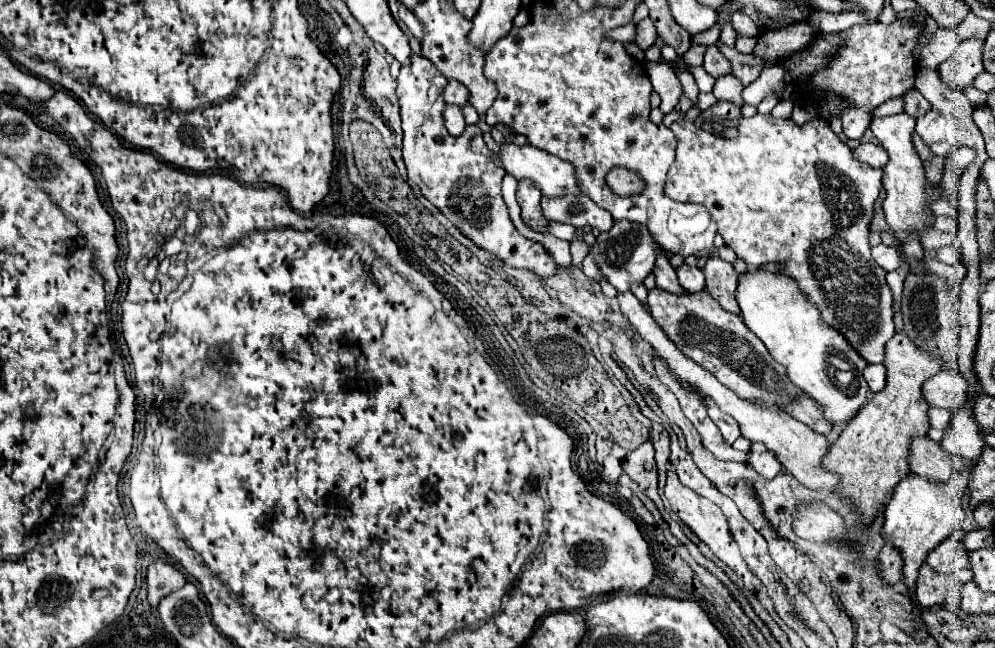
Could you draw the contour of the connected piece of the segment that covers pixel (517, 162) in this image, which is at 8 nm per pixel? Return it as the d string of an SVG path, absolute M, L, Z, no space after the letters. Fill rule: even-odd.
M504 143L500 147L500 153L496 155L496 159L504 165L504 169L514 175L518 181L520 179L532 179L546 197L564 197L564 195L580 195L580 185L576 179L576 169L572 169L572 165L560 157L548 155L532 145L514 145L514 143Z

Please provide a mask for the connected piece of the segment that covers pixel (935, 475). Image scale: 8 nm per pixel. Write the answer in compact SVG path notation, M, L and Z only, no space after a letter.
M928 435L912 437L908 463L912 463L912 473L924 475L926 479L932 479L932 481L950 479L954 473L954 467L960 465L958 459L948 457L948 453Z

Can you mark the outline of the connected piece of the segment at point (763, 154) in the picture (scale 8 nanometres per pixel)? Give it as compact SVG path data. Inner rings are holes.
M754 115L750 119L740 119L738 125L738 135L734 139L722 139L722 137L714 137L712 133L696 127L692 121L680 119L676 123L672 123L670 127L676 135L678 147L676 147L676 161L668 171L668 179L666 179L666 195L672 197L674 201L682 201L682 203L698 203L702 201L702 205L710 211L710 215L714 217L718 231L722 227L722 237L726 241L728 247L734 249L734 253L746 261L746 265L750 267L764 267L768 263L782 263L784 269L782 273L794 277L800 285L800 289L810 297L810 301L814 305L818 305L824 321L832 327L836 327L850 343L852 347L868 361L868 363L884 363L884 345L886 341L894 335L894 321L892 321L892 293L886 285L886 271L872 259L870 255L870 243L868 243L868 223L872 219L872 211L874 211L874 201L880 195L882 189L882 169L874 169L874 167L866 167L866 163L860 163L854 159L852 149L840 141L840 137L830 129L830 123L822 117L814 117L810 121L806 121L804 125L796 125L792 119L776 119L772 115Z

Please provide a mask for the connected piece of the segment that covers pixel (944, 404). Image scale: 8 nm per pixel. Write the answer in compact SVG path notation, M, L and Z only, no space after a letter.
M944 369L924 381L922 395L930 407L948 409L954 413L968 399L968 381L960 373Z

